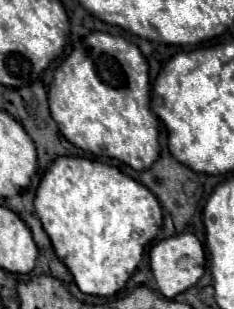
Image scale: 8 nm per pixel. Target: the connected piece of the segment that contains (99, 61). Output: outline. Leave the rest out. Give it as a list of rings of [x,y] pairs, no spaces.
[[[94,31],[86,37],[84,45],[70,53],[70,57],[56,69],[50,91],[48,103],[52,119],[58,123],[60,133],[78,149],[98,155],[116,159],[124,165],[130,165],[134,171],[148,169],[160,155],[158,145],[158,127],[160,121],[150,109],[150,77],[148,77],[148,63],[140,49],[134,43],[128,43],[124,37],[114,37],[102,31]]]

